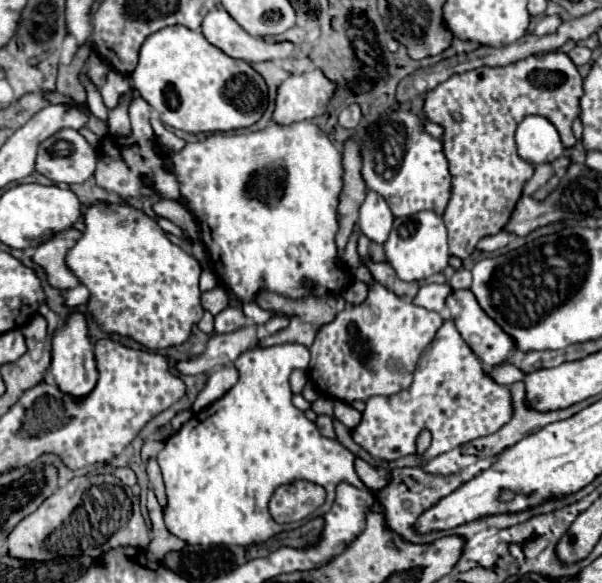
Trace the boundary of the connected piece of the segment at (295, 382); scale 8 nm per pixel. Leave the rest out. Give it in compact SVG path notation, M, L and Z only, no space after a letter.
M295 370L295 372L291 374L291 378L289 378L289 384L291 384L293 394L299 394L299 392L303 390L305 382L307 382L307 372L305 372L305 370Z

